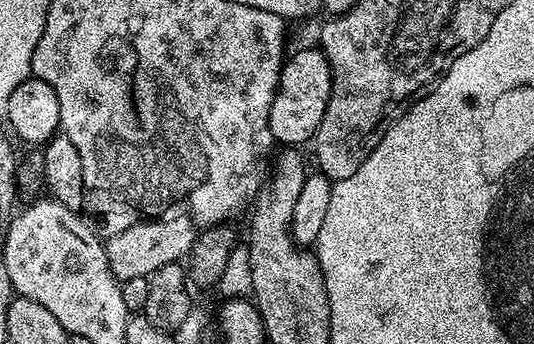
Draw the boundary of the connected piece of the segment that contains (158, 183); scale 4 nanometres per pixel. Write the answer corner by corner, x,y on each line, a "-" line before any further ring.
135,63
131,75
119,75
119,79
123,79
119,111
91,139
91,155
83,147
77,147
83,178
82,210
103,226
102,234
107,237
148,217
162,216
170,203
190,200
194,191
211,183
207,131
203,131
203,123
195,123
183,111
171,79
159,75
159,71
151,71
151,67
143,67
143,63

